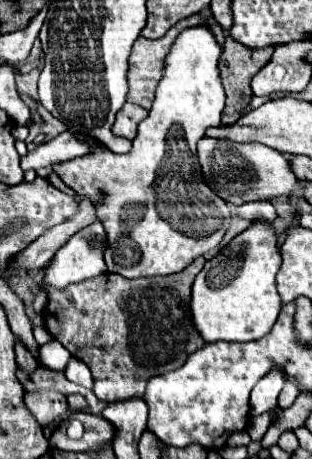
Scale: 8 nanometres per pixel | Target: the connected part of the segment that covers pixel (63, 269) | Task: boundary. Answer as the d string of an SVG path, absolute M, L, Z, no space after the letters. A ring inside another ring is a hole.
M95 222L95 224L79 230L75 236L71 236L69 242L57 250L57 254L51 260L51 264L45 266L45 270L43 270L45 272L43 274L43 284L39 286L39 294L35 296L33 308L35 310L43 310L45 302L49 302L47 286L63 290L69 284L77 284L77 282L83 282L83 280L97 278L97 276L105 274L107 272L107 266L105 266L105 260L103 260L105 246L107 246L107 234L105 234L105 228L103 228L101 222Z

